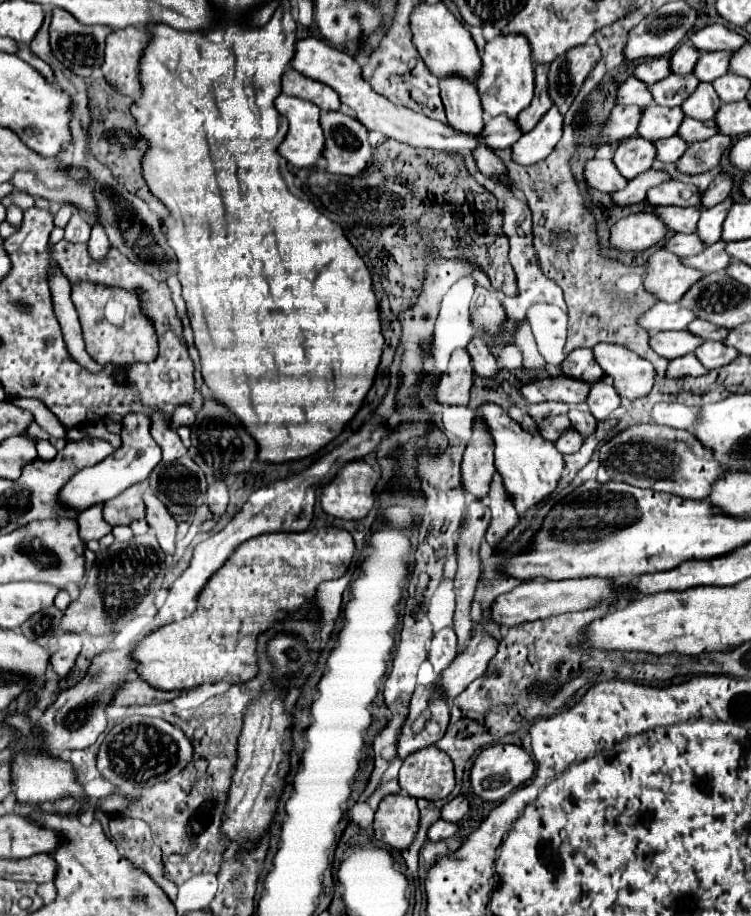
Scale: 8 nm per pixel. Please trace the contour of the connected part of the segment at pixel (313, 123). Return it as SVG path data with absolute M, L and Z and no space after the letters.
M280 95L274 101L280 115L288 119L288 133L278 153L294 167L312 167L322 157L324 135L320 129L320 109L304 99Z

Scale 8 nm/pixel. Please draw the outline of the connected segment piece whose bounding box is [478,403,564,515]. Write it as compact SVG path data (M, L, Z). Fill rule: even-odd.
M488 403L478 411L478 415L482 415L490 427L490 433L492 433L494 445L496 445L496 451L494 451L496 469L506 483L506 489L514 501L516 511L522 515L528 509L542 503L544 497L548 497L556 489L558 479L564 469L564 459L550 441L546 441L540 435L532 435L532 433L524 431L520 427L520 423L514 423L502 407Z

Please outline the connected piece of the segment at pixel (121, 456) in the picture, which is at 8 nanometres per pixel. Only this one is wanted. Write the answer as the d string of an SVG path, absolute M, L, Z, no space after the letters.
M126 413L122 417L122 427L124 427L122 445L112 455L108 455L104 461L78 471L78 475L74 475L74 479L70 479L70 483L66 483L66 487L62 489L62 499L66 499L66 503L70 503L72 507L78 507L78 511L84 511L86 507L98 501L108 501L114 495L120 495L130 485L144 481L152 473L152 469L160 463L162 451L160 451L160 445L150 435L148 415Z

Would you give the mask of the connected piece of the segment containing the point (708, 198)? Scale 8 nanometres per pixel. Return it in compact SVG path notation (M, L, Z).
M720 173L720 175L710 183L710 187L702 193L700 209L710 209L710 207L718 205L722 199L726 199L726 197L730 195L730 189L732 189L732 177L726 175L726 173Z

